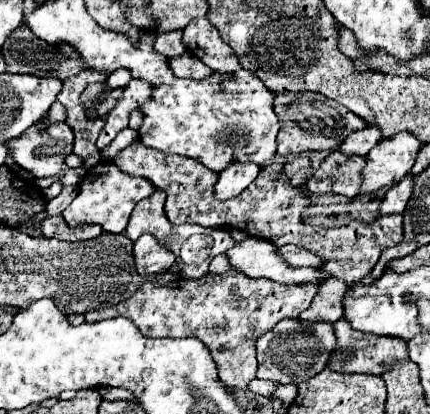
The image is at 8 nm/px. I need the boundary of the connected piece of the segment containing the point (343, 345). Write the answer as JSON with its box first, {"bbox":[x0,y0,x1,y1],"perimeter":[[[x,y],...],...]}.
{"bbox":[326,319,408,375],"perimeter":[[[340,319],[334,325],[334,335],[336,335],[336,349],[330,355],[330,361],[326,363],[328,369],[336,373],[368,373],[368,375],[382,375],[394,361],[408,359],[408,347],[402,339],[394,337],[378,337],[372,333],[362,333],[354,331],[346,319]]]}

